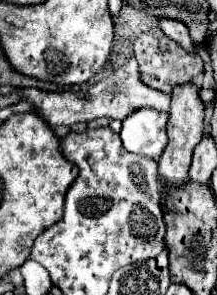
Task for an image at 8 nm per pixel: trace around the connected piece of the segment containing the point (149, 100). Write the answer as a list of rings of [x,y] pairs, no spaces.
[[[135,59],[131,63],[125,63],[123,67],[119,67],[115,71],[115,75],[95,83],[87,91],[77,91],[77,93],[75,91],[43,91],[43,89],[31,87],[31,89],[23,89],[23,99],[35,103],[39,107],[39,113],[43,115],[43,119],[51,127],[55,127],[55,125],[75,125],[79,121],[91,121],[91,119],[99,119],[99,117],[125,119],[141,107],[153,107],[157,111],[169,111],[169,103],[171,103],[169,93],[151,89],[151,87],[147,87],[139,81]]]

